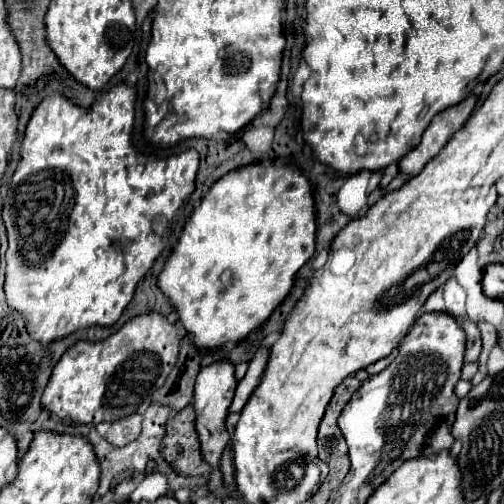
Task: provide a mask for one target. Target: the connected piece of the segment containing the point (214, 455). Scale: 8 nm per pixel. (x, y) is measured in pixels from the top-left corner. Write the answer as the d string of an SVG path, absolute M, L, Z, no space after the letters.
M217 361L209 367L205 367L199 375L197 375L197 381L195 381L195 411L197 411L197 433L199 433L199 441L201 441L201 451L203 451L203 457L205 461L215 467L215 471L211 473L211 481L209 481L209 487L213 493L217 493L217 497L225 497L227 491L223 489L223 483L221 483L221 473L219 473L219 457L229 441L229 435L225 431L225 417L227 417L227 409L231 405L231 399L233 399L233 393L235 393L235 387L237 387L237 379L235 379L235 365L231 361Z

